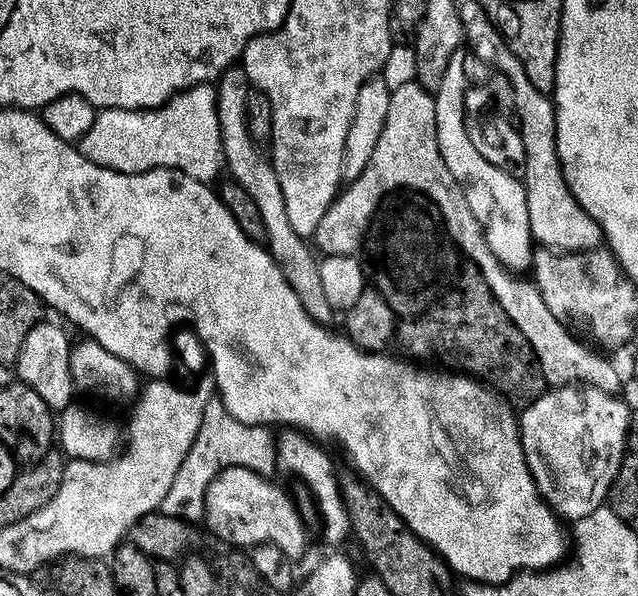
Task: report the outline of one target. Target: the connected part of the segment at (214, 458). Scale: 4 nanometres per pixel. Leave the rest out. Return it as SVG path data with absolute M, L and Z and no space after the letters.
M213 398L206 406L203 422L189 454L178 467L172 486L162 500L159 510L170 517L184 519L188 523L202 521L205 515L206 489L210 482L227 467L245 467L263 477L272 477L277 470L277 454L274 433L264 425L246 425L233 418L223 407L222 401Z

